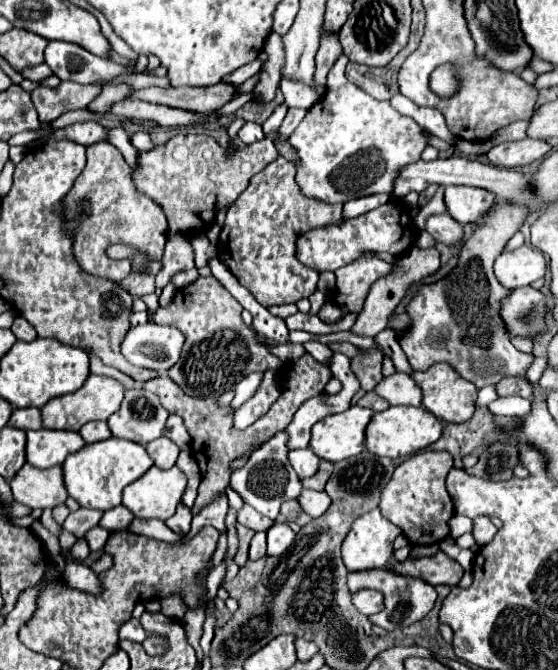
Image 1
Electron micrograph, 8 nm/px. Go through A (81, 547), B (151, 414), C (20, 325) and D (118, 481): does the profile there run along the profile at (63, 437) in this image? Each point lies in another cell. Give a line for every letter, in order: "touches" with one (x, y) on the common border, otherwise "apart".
A: apart
B: apart
C: apart
D: touches (71, 454)

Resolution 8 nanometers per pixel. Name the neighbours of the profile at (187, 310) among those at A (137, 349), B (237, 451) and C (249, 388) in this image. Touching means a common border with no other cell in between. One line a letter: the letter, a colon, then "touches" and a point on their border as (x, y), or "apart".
A: touches (183, 336)
B: touches (184, 392)
C: touches (247, 374)

